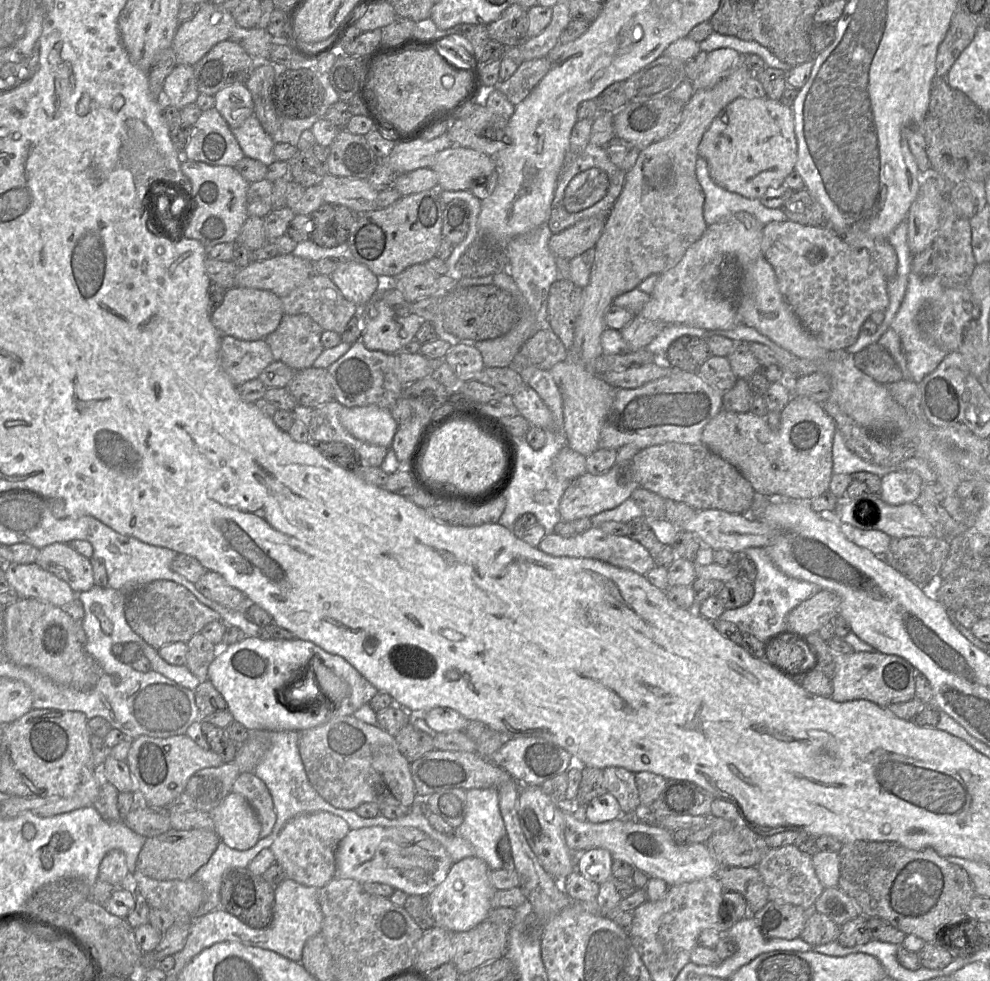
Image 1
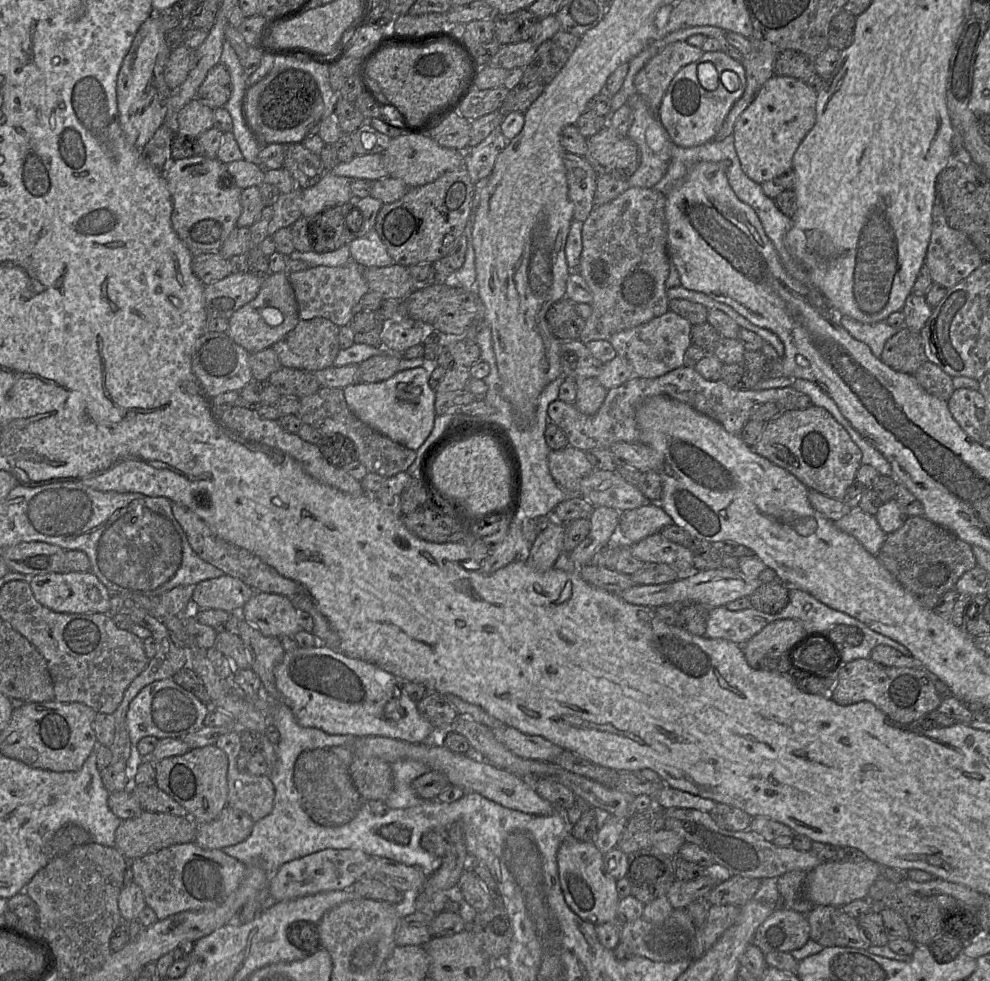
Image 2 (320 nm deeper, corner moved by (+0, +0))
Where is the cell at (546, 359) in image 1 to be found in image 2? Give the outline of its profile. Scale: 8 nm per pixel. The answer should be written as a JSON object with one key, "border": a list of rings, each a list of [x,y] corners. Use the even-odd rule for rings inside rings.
{"border":[[[629,187],[614,200],[600,206],[594,206],[588,218],[583,222],[582,252],[578,273],[583,277],[592,292],[592,314],[585,320],[585,326],[579,336],[579,340],[584,344],[593,340],[609,340],[609,338],[617,332],[639,326],[669,311],[670,300],[667,297],[667,289],[665,287],[671,264],[667,250],[666,198],[666,194],[654,188]]]}

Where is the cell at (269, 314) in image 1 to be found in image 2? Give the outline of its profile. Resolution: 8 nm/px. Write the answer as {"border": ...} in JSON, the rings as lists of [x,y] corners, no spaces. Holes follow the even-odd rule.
{"border":[[[287,272],[270,273],[263,278],[258,294],[228,319],[227,335],[250,354],[262,351],[284,338],[300,321],[298,305]]]}

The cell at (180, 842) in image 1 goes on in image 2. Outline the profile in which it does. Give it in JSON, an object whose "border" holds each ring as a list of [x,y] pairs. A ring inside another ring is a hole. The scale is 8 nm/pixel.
{"border":[[[226,807],[213,821],[197,823],[194,842],[204,849],[223,849],[245,841],[255,822],[246,813]]]}

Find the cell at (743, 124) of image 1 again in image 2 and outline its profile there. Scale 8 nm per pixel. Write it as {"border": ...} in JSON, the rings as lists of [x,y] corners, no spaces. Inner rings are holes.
{"border":[[[774,74],[737,119],[734,146],[743,172],[762,184],[792,169],[794,153],[816,121],[818,93],[799,79]]]}

